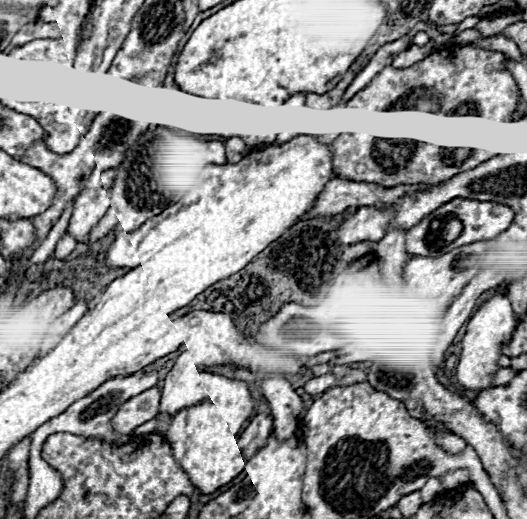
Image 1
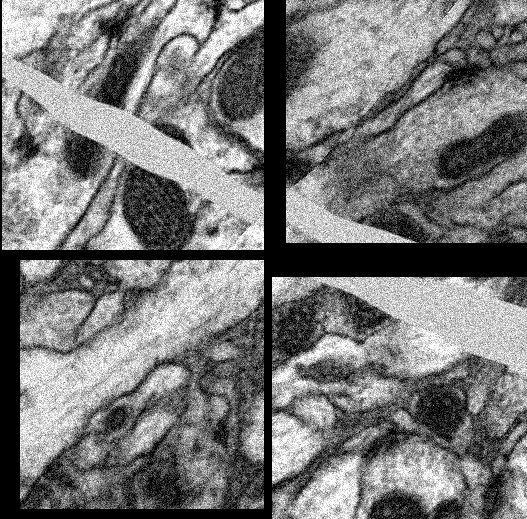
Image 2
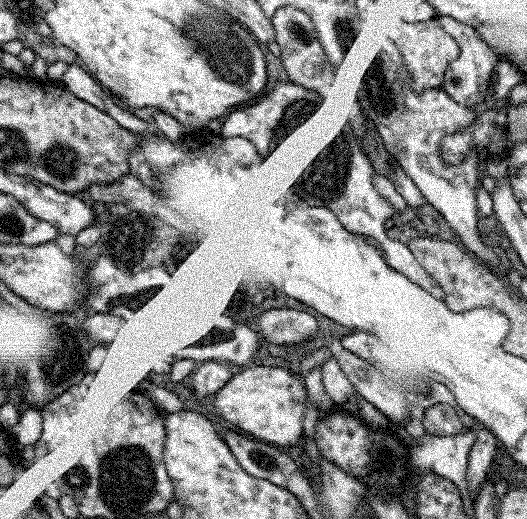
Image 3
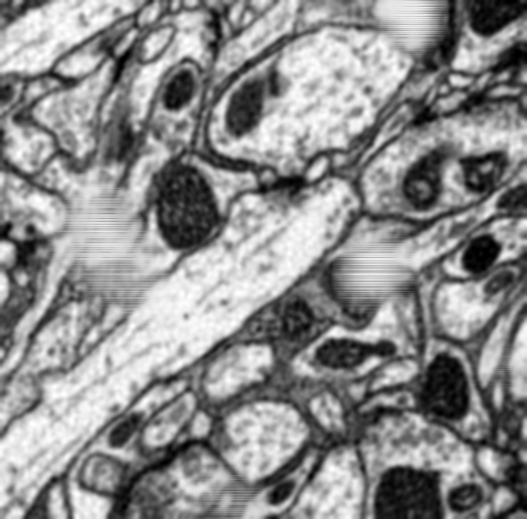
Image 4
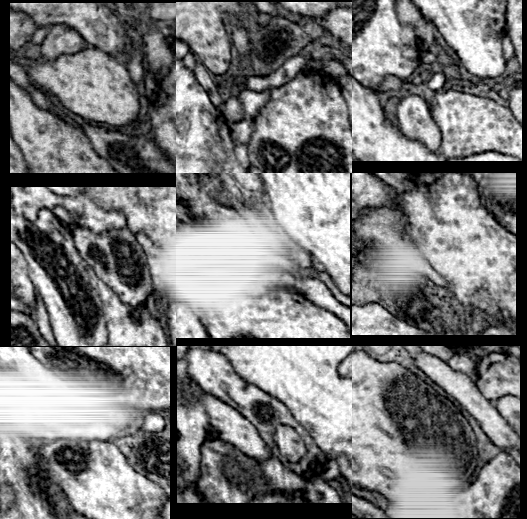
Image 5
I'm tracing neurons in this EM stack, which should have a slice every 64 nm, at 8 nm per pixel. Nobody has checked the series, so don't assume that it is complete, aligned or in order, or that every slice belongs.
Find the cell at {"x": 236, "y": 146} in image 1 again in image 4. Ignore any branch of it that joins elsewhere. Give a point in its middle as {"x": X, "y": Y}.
{"x": 269, "y": 179}

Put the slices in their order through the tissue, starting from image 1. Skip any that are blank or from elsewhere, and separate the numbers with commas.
1, 4, 3, 2, 5

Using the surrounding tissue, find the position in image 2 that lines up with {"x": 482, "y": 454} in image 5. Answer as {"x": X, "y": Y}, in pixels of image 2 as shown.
{"x": 211, "y": 94}

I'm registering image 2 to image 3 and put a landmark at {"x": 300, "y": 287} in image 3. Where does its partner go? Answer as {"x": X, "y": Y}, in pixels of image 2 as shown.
{"x": 228, "y": 316}

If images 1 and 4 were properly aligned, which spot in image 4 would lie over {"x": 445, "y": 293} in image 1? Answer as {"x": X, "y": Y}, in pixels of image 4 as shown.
{"x": 487, "y": 313}

